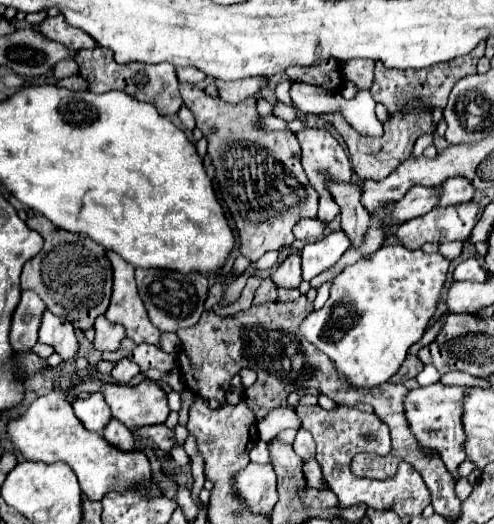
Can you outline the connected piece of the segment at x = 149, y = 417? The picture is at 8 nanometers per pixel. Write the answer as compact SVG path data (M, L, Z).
M143 380L137 386L105 384L101 392L105 392L113 418L121 420L127 428L165 424L171 412L167 394L153 380Z

